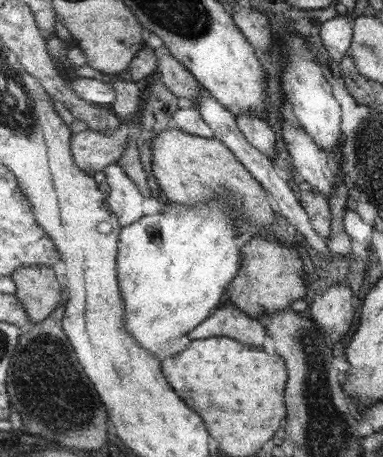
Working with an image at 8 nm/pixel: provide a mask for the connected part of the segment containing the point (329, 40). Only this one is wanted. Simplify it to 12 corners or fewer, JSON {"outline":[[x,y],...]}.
{"outline":[[335,16],[320,26],[323,46],[349,54],[353,19]]}

